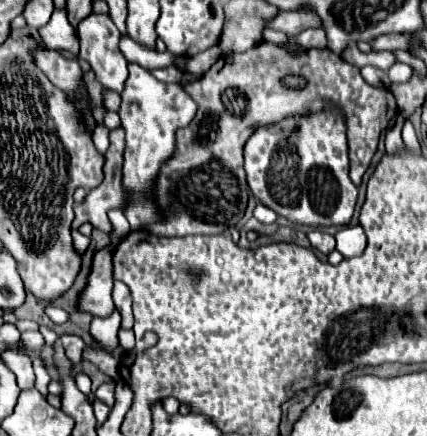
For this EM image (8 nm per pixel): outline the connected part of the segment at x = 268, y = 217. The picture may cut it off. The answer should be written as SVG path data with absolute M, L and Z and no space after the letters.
M257 204L257 206L255 206L255 218L257 218L259 222L263 222L263 224L273 224L273 222L277 220L277 214L275 214L273 210L265 208L263 204Z

